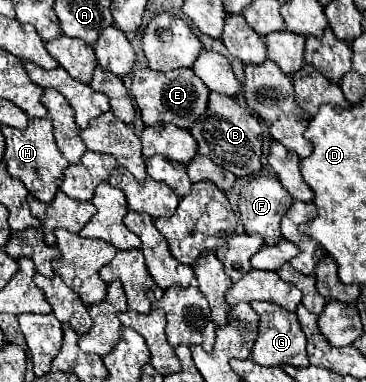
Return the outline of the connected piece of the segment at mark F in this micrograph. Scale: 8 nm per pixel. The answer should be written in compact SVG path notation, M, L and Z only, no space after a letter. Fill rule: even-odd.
M259 176L249 180L241 188L241 198L237 202L245 232L259 234L265 244L279 242L279 222L289 210L291 202L291 194L283 190L275 176Z

